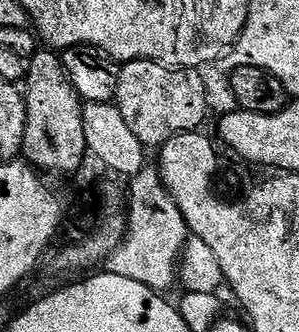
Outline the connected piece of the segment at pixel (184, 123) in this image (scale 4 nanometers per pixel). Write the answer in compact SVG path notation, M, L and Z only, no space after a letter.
M129 61L119 69L119 82L114 104L120 109L122 119L133 135L145 147L162 147L182 133L194 133L207 117L207 85L199 69L177 69L160 65L158 61Z

